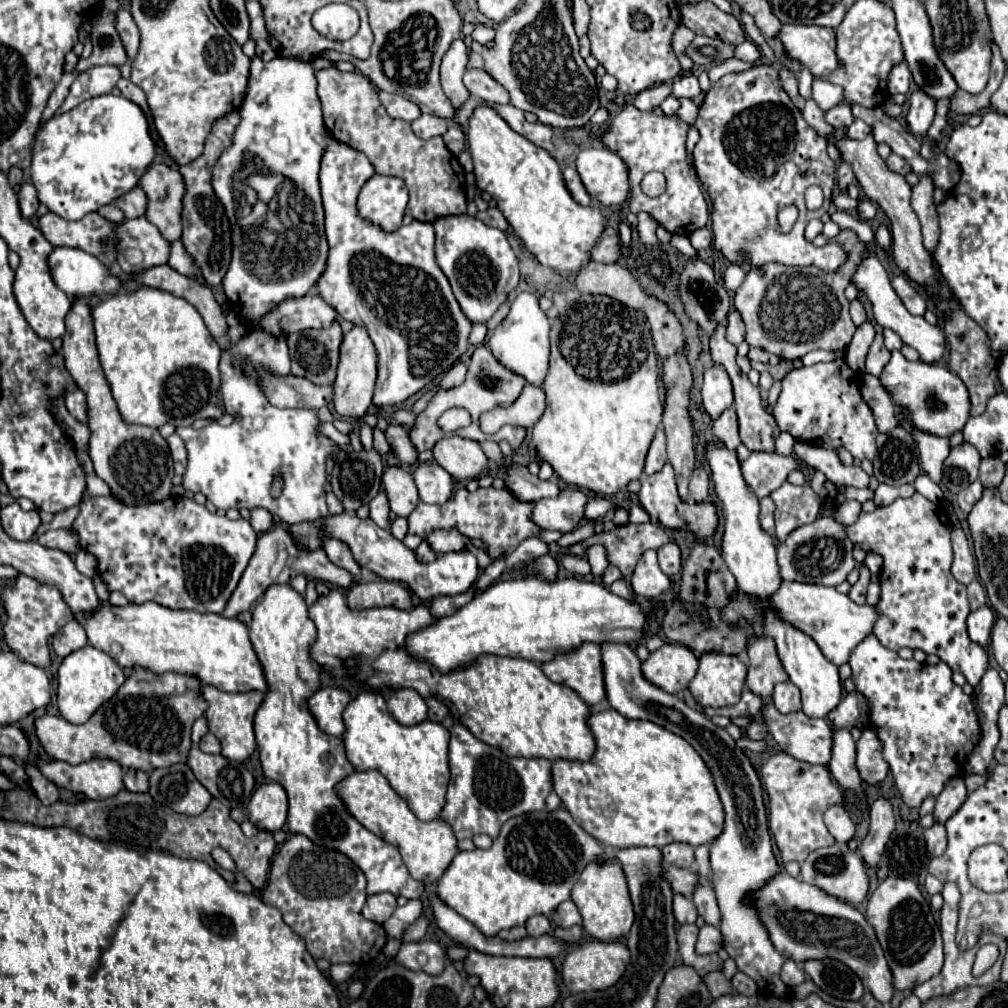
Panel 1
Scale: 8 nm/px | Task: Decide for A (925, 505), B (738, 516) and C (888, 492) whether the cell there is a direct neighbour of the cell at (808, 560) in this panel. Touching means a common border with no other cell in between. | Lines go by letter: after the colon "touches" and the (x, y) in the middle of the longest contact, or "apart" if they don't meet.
A: touches (848, 536)
B: touches (778, 564)
C: apart

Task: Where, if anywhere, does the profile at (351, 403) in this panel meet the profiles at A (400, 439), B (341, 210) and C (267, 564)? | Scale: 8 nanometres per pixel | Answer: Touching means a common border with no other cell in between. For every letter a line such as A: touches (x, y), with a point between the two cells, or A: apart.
A: apart
B: touches (376, 361)
C: apart

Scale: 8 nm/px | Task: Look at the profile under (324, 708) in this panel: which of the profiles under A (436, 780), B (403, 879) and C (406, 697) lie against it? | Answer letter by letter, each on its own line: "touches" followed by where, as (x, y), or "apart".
A: touches (343, 718)
B: touches (314, 716)
C: apart

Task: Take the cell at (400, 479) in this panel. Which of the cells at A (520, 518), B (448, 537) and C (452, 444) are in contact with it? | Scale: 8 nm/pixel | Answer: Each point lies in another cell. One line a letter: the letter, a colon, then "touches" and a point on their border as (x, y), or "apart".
A: touches (413, 508)
B: apart
C: apart

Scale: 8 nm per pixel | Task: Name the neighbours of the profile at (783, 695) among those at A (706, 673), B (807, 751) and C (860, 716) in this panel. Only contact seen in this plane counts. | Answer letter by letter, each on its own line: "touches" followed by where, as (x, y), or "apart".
A: apart
B: touches (783, 712)
C: apart

